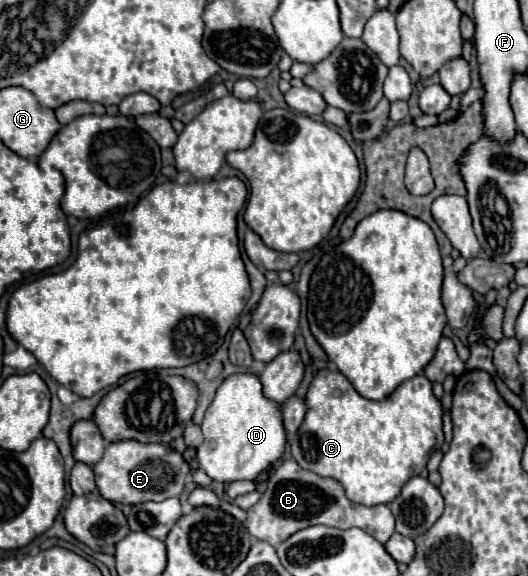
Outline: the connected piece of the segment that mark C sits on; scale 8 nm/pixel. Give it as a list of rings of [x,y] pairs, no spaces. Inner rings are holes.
[[[319,370],[307,388],[305,404],[305,420],[289,446],[293,458],[305,470],[339,480],[347,492],[347,498],[363,506],[389,504],[411,476],[425,470],[431,450],[443,444],[443,410],[439,400],[433,396],[431,382],[427,382],[423,374],[401,382],[385,400],[367,400],[355,392],[351,382],[341,372]]]

